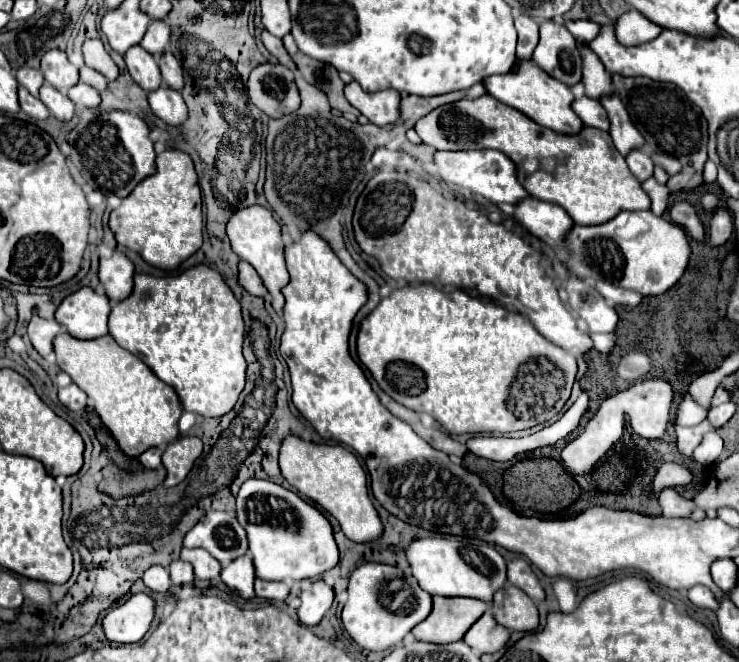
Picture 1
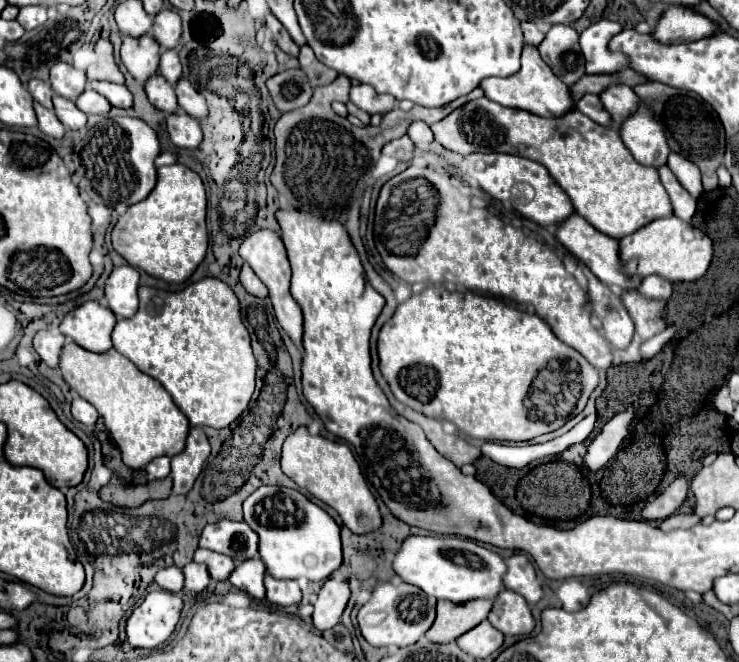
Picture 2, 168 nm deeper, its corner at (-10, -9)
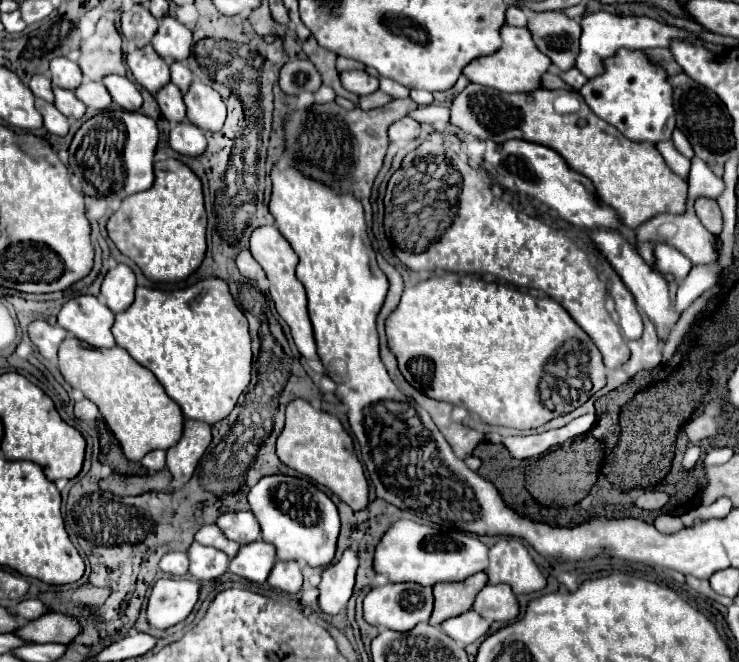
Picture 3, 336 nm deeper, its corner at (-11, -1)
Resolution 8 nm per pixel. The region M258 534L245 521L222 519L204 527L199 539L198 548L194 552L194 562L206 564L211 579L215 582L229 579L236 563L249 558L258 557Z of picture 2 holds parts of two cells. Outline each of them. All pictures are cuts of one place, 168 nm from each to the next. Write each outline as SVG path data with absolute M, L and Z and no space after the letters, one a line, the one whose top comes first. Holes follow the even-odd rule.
M222 519L204 527L200 548L230 556L234 563L258 557L258 534L245 521Z
M200 547L194 552L194 562L206 564L211 579L215 582L228 580L236 567L236 563L230 556Z

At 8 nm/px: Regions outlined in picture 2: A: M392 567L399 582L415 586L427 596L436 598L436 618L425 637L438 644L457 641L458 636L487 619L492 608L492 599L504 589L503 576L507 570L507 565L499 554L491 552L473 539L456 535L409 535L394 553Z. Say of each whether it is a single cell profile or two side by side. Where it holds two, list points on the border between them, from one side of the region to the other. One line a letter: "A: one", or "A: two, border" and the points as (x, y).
A: two, border (491, 599), (477, 597), (462, 603), (455, 603), (448, 599), (436, 600)

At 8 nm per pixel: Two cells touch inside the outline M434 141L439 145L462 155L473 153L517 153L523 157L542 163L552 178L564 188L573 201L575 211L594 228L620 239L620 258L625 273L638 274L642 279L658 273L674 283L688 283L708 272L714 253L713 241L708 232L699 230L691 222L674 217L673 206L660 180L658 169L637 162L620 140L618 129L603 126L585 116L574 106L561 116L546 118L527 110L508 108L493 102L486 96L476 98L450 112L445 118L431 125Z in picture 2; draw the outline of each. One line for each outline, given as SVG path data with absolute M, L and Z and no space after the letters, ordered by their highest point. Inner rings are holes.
M483 96L453 110L430 128L434 134L434 141L454 153L466 156L477 152L491 153L493 151L517 153L542 163L552 178L561 188L564 188L564 192L571 198L576 213L585 218L594 228L612 238L623 239L649 222L674 217L673 206L660 180L658 169L637 162L620 140L619 134L617 134L618 129L597 124L575 106L561 116L546 118L534 115L527 110L501 106Z
M679 217L660 218L620 239L622 269L625 273L642 276L642 279L658 273L674 283L688 283L708 272L714 253L711 240L708 232L699 230L691 222Z

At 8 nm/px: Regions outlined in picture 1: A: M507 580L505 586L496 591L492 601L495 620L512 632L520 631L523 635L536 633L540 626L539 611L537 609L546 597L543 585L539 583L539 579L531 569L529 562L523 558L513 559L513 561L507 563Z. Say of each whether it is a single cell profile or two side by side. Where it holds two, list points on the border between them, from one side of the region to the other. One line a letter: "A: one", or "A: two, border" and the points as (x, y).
A: two, border (507, 583), (518, 586), (539, 605)

